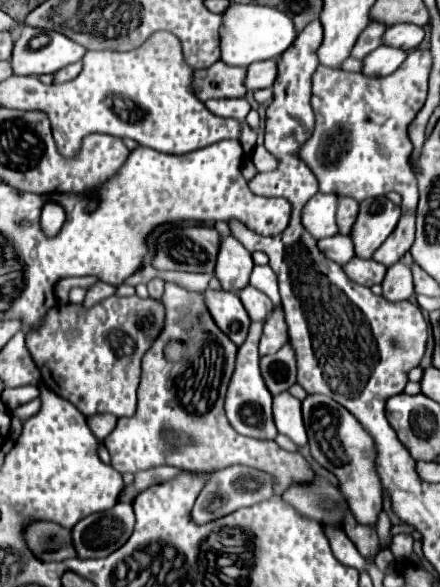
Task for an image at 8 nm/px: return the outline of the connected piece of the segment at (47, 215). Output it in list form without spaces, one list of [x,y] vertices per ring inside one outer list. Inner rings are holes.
[[[52,201],[46,202],[42,209],[42,215],[40,215],[40,227],[48,237],[52,237],[52,233],[58,233],[65,220],[66,213],[62,206]]]

